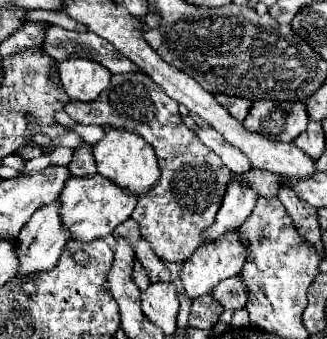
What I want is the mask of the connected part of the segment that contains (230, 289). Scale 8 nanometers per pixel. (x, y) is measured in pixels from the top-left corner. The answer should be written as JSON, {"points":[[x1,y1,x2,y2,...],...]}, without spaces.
{"points":[[228,277,224,281,220,281,218,287,214,287,212,297,224,307,224,309,242,309,246,307,246,287,242,285,242,279,236,277]]}

